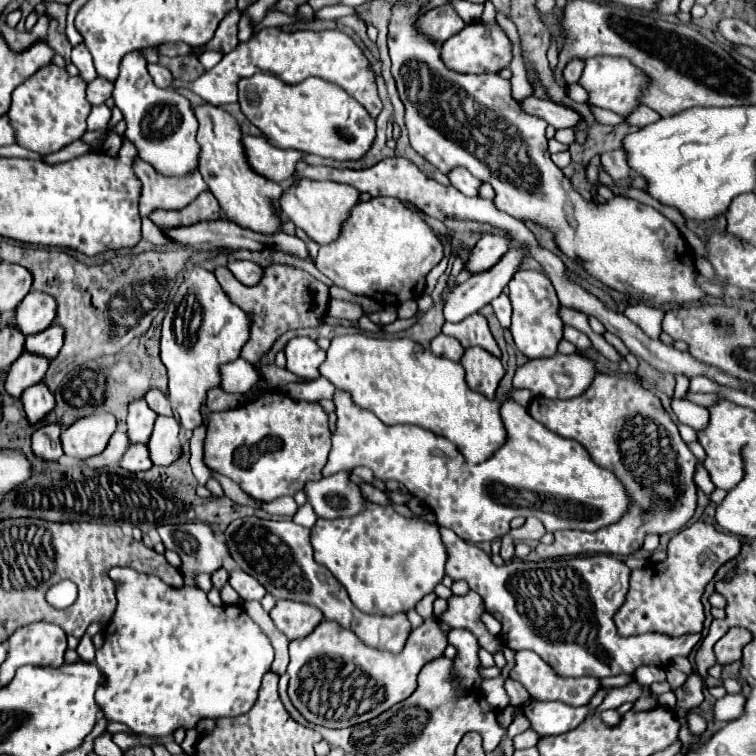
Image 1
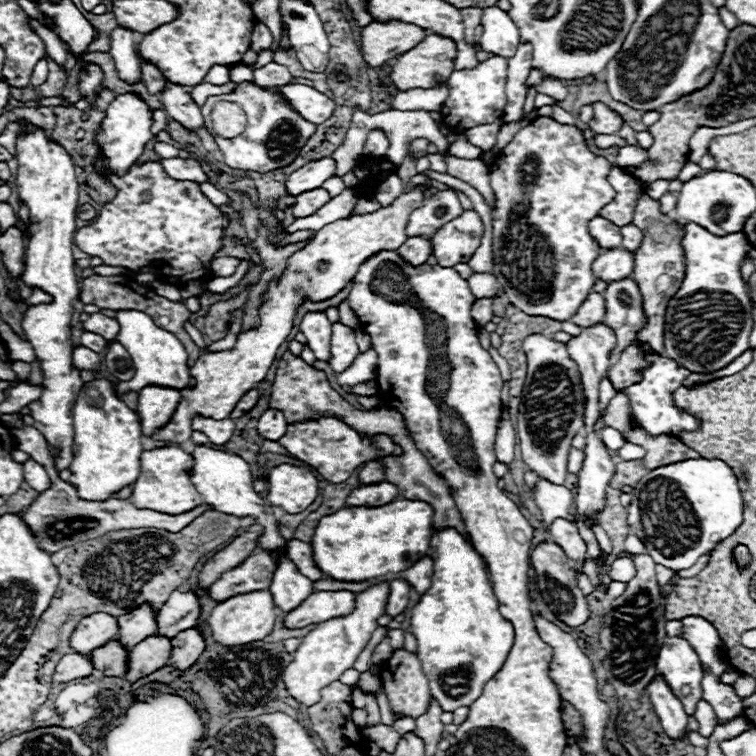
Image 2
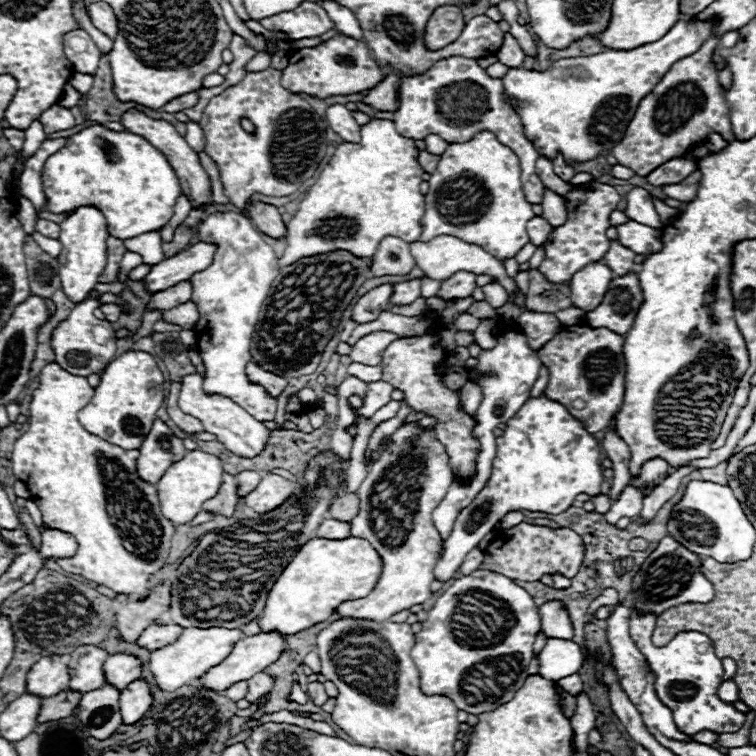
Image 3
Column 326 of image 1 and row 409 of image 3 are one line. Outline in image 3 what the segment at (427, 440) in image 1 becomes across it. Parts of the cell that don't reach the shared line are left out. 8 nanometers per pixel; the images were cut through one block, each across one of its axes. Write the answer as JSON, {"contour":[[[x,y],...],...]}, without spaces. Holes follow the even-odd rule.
{"contour":[[[466,382],[462,388],[460,388],[460,404],[464,408],[464,412],[468,414],[474,414],[482,402],[482,392],[480,388],[474,384],[474,382]]]}

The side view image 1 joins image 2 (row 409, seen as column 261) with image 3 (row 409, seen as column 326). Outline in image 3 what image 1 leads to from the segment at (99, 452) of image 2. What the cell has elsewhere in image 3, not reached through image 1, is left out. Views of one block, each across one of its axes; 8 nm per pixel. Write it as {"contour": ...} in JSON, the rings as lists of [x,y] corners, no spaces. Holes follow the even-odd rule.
{"contour":[[[128,350],[114,358],[104,372],[100,372],[100,384],[92,400],[78,412],[80,424],[92,434],[116,444],[124,450],[138,450],[146,434],[156,420],[156,410],[164,402],[164,374],[158,368],[154,356],[148,352]]]}

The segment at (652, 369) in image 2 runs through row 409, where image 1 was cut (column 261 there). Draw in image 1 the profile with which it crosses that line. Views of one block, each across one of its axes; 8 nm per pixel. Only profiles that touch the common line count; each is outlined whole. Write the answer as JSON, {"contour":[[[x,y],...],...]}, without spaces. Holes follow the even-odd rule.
{"contour":[[[116,570],[114,574],[110,572],[110,578],[116,582],[118,606],[104,630],[104,644],[96,650],[94,660],[104,676],[104,682],[96,688],[96,702],[104,716],[126,724],[136,734],[166,738],[178,728],[194,728],[202,718],[240,716],[248,712],[256,702],[260,680],[274,660],[272,644],[260,632],[258,624],[250,620],[242,606],[210,604],[206,592],[198,588],[172,588],[152,574],[124,570],[122,574]]]}

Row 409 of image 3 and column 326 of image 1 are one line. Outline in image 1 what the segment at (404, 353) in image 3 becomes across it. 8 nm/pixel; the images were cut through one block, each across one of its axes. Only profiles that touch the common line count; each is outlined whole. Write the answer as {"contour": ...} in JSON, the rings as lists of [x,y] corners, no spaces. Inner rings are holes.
{"contour":[[[276,388],[264,390],[262,396],[234,410],[208,414],[208,428],[204,438],[204,464],[214,472],[232,478],[246,494],[262,502],[272,502],[282,496],[294,496],[304,488],[306,482],[320,480],[322,478],[320,472],[328,460],[328,452],[330,452],[330,426],[328,426],[328,414],[320,406],[320,402],[292,400],[288,394]]]}

